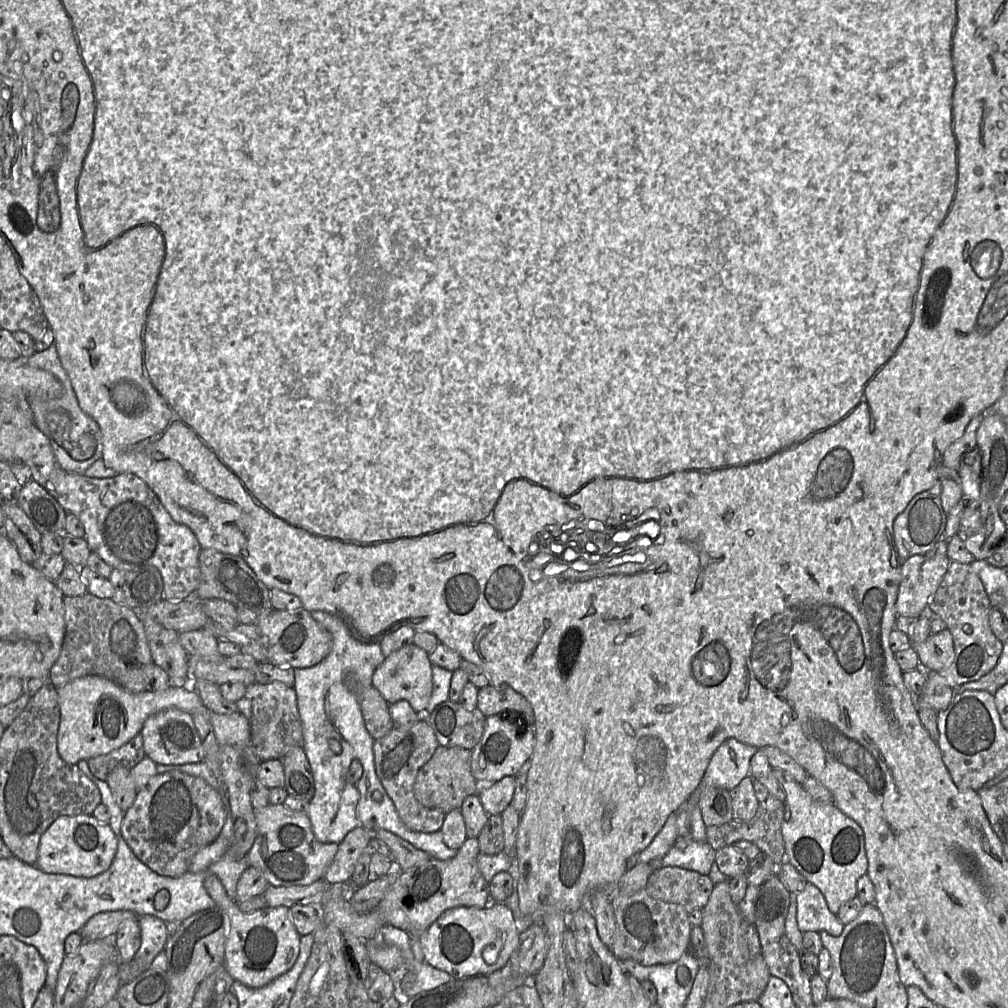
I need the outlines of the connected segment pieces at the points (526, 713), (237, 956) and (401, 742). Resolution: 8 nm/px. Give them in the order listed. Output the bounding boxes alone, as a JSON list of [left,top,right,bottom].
[[477,685,534,726],[204,875,301,988],[373,717,445,833]]

